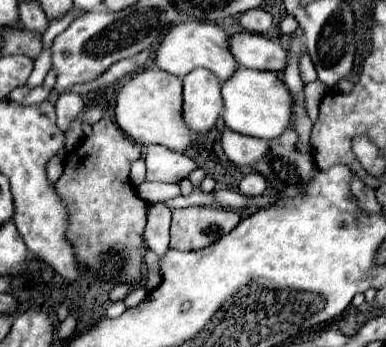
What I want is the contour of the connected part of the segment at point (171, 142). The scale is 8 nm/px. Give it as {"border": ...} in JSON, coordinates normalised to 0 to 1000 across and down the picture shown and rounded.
{"border":[[[368,199],[337,222],[306,262],[295,337],[306,366],[358,418],[425,418],[451,435],[477,435],[508,389],[472,354],[472,228],[420,199]]]}

